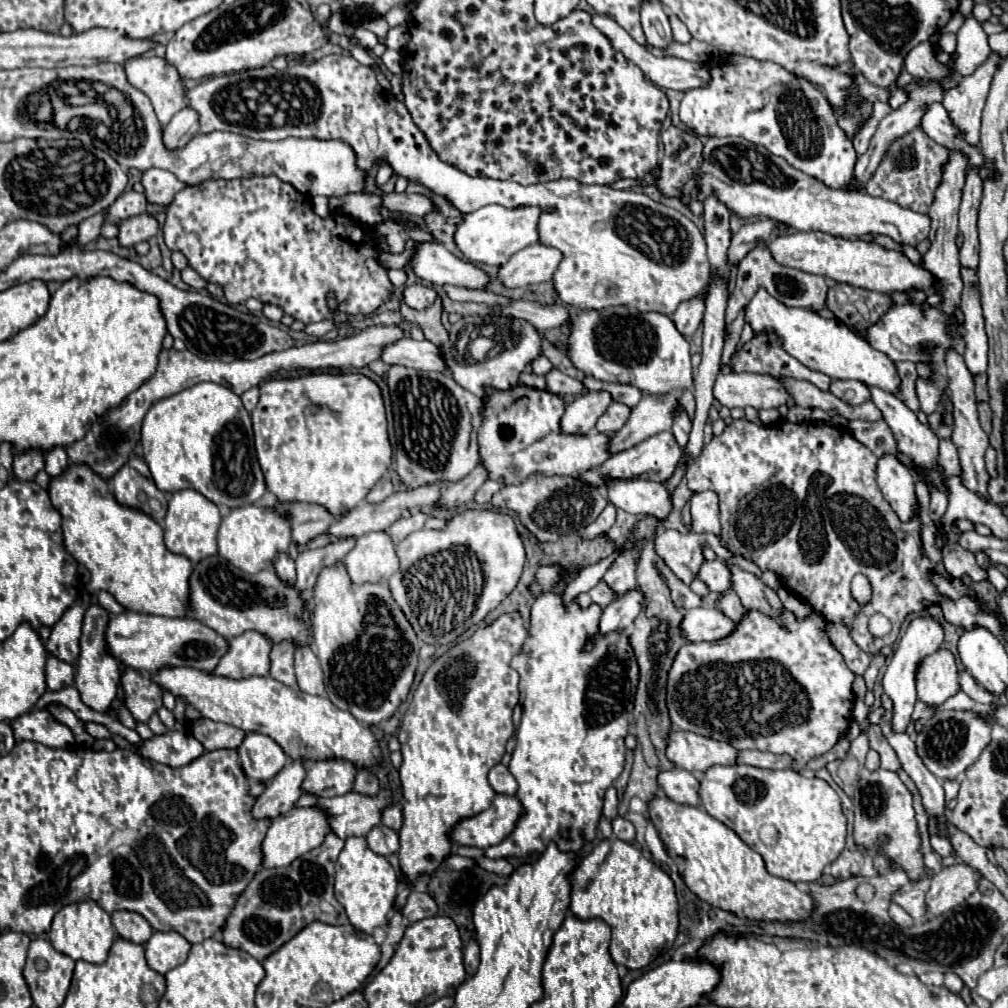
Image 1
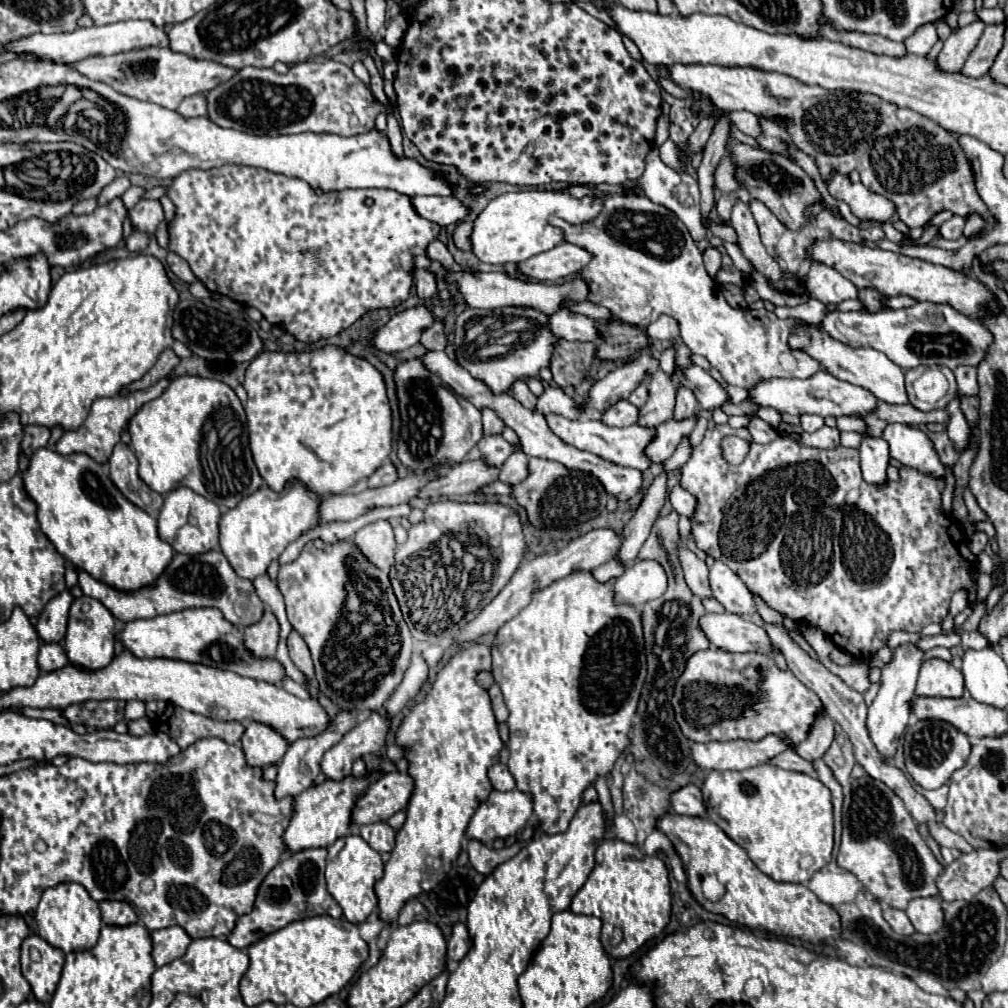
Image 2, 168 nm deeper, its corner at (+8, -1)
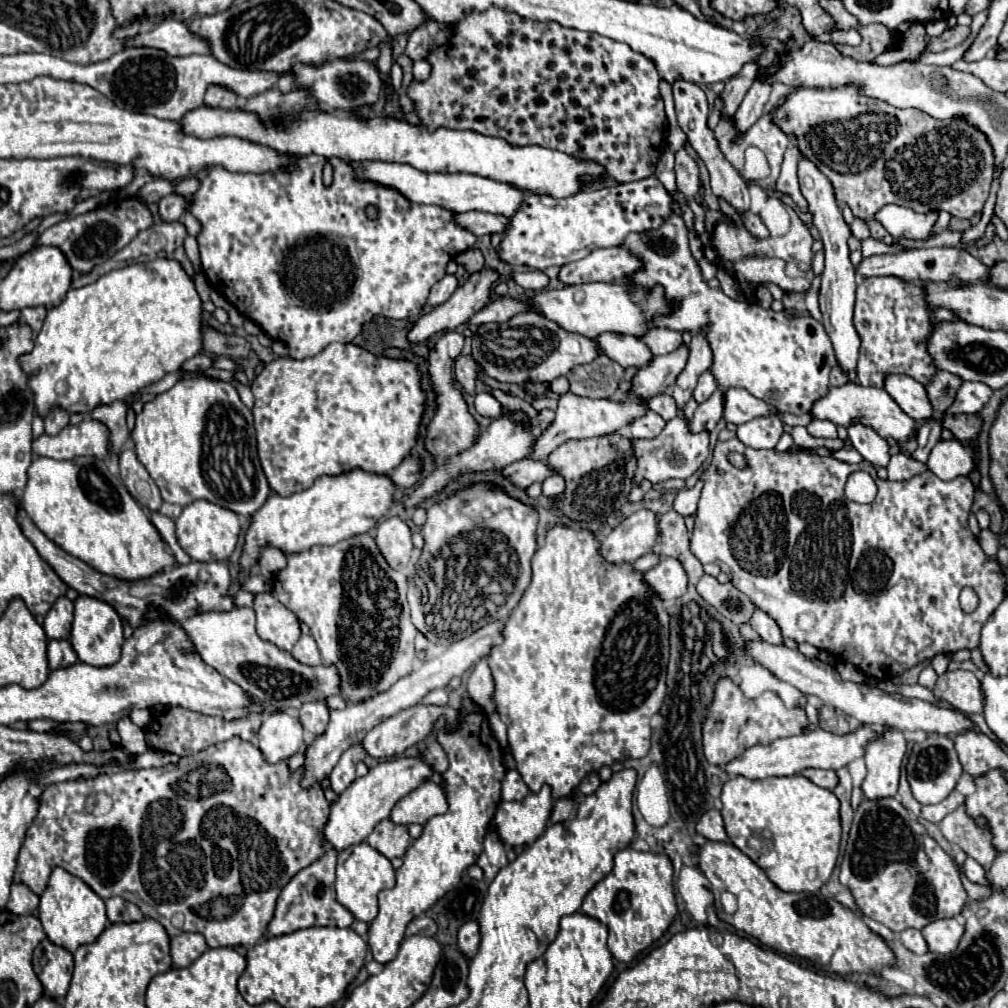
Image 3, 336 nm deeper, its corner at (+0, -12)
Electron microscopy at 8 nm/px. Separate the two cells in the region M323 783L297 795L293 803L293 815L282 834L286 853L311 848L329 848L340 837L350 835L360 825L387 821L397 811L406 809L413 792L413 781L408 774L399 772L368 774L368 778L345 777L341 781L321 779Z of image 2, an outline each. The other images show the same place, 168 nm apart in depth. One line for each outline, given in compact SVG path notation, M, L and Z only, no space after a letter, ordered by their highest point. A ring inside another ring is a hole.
M382 774L369 784L364 794L354 802L350 813L353 828L360 825L387 821L397 811L406 809L413 792L413 781L408 774Z
M368 774L368 778L355 779L352 776L345 777L341 781L330 781L321 779L323 783L305 790L304 793L297 795L293 803L293 815L282 834L282 844L285 846L286 853L304 851L311 848L329 848L340 837L350 835L353 829L350 824L350 813L353 810L354 802L361 794L365 793L369 784L380 778L378 774Z

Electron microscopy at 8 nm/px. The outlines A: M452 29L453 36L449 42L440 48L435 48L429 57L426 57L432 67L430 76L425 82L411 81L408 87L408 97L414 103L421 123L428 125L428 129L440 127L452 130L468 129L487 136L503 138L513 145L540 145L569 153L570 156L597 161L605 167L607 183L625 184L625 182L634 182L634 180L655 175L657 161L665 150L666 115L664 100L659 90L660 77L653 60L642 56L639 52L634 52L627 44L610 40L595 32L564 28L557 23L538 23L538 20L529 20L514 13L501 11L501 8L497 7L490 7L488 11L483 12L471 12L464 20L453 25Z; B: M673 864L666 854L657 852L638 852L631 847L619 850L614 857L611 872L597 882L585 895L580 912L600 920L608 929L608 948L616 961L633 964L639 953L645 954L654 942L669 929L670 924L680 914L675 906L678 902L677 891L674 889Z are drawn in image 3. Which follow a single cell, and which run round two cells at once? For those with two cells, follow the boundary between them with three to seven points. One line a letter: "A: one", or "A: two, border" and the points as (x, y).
A: one
B: one

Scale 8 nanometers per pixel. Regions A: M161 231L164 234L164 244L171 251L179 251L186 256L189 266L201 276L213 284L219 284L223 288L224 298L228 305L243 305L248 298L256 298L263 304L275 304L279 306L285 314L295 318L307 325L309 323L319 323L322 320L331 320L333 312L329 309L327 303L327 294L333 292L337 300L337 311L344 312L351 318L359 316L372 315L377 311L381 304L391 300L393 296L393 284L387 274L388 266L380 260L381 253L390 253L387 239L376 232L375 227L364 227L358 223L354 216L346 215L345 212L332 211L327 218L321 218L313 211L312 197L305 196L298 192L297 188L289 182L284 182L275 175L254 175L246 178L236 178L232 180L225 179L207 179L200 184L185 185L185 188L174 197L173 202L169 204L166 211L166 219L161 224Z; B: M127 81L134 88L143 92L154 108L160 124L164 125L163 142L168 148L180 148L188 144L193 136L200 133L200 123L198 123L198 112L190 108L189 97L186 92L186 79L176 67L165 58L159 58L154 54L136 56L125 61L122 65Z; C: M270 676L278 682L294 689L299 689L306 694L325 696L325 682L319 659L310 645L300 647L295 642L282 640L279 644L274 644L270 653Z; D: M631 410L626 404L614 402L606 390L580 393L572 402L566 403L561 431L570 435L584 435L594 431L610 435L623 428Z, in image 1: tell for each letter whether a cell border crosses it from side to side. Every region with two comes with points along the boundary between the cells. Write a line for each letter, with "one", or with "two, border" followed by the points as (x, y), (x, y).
A: one
B: two, border (188, 105), (182, 107), (164, 125)
C: two, border (297, 646), (293, 652), (293, 668), (298, 688)
D: two, border (613, 400), (596, 421), (596, 430)

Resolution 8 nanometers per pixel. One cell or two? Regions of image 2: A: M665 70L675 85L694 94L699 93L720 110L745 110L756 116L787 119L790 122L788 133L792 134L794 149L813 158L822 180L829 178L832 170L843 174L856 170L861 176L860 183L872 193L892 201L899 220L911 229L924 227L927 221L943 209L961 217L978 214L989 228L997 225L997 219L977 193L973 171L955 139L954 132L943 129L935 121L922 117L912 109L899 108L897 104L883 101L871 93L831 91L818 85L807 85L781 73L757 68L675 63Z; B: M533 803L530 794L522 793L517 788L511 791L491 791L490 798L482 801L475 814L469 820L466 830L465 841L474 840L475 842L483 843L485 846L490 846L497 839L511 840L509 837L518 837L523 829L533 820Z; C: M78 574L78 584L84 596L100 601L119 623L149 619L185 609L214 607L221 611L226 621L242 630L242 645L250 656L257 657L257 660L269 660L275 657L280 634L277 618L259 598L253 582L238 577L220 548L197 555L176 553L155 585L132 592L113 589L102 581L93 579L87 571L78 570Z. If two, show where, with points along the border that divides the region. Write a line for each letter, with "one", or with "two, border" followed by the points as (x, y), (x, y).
A: one
B: one
C: two, border (266, 608), (262, 617), (257, 622), (249, 624), (242, 630)

